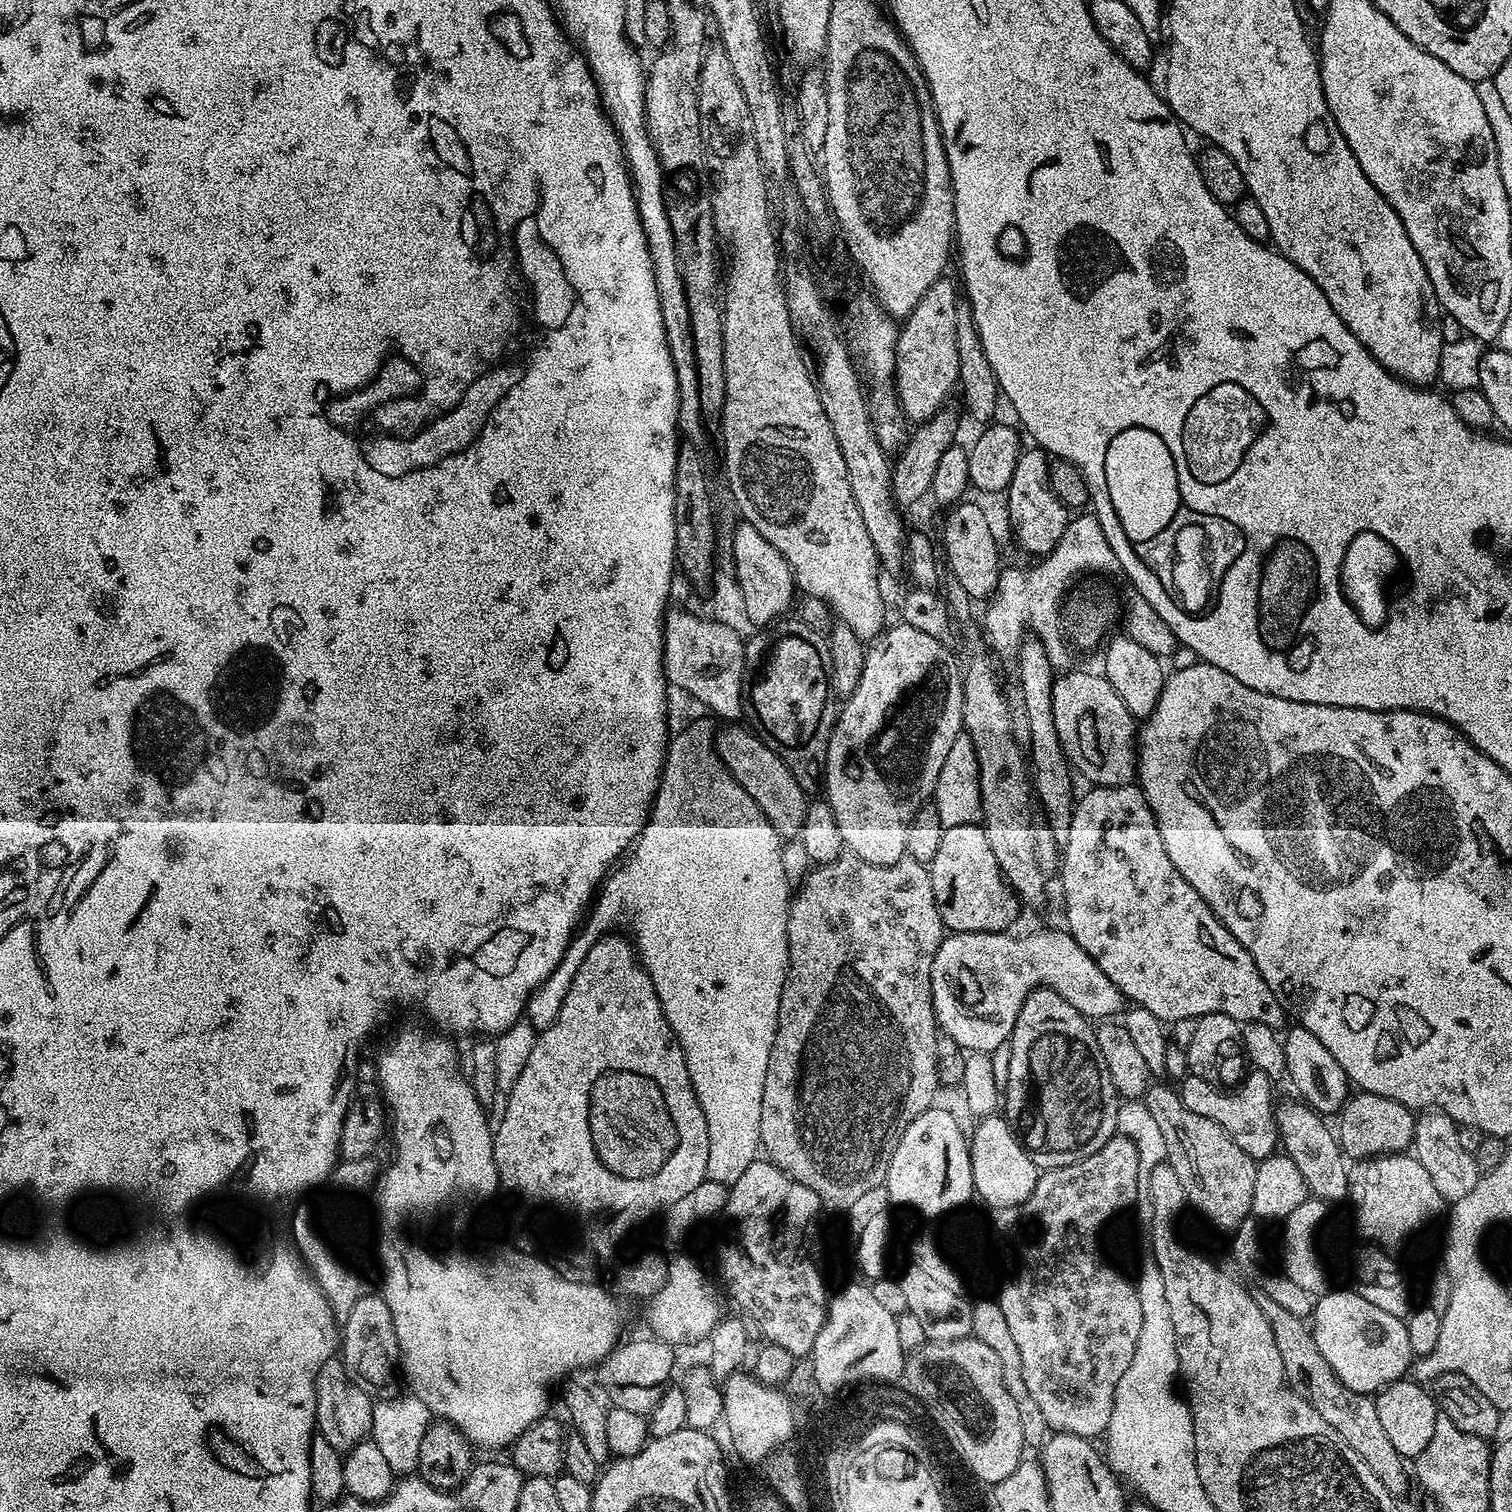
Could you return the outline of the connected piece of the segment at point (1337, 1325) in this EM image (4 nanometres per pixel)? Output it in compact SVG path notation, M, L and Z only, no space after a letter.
M1329 1290L1319 1297L1310 1315L1310 1329L1326 1362L1354 1391L1375 1394L1387 1384L1405 1379L1414 1363L1407 1323L1399 1316L1386 1314L1386 1310L1378 1310L1354 1290Z

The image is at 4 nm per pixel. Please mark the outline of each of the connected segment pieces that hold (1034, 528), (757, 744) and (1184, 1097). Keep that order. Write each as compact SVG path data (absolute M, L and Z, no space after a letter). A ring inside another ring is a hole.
M1039 446L1025 447L1021 451L1018 462L1014 466L1014 474L1010 478L1006 489L1008 496L1008 520L1012 523L1012 532L1016 535L1016 540L1028 552L1033 552L1034 557L1040 558L1045 554L1052 552L1058 545L1059 539L1062 538L1063 531L1066 530L1070 519L1069 509L1065 508L1063 502L1054 494L1050 486L1050 474L1048 465L1050 463L1049 453L1045 452Z
M724 726L724 729L716 732L716 753L720 755L720 760L738 782L738 786L742 786L746 794L750 794L758 810L762 810L770 826L774 826L781 838L799 837L810 803L809 797L802 790L802 786L798 786L794 774L790 774L786 762L782 762L782 758L778 758L778 754L770 750L770 746L762 743L756 733L747 727L736 727L740 726Z
M1249 1071L1235 1090L1221 1090L1217 1085L1206 1082L1206 1078L1187 1075L1179 1081L1180 1100L1189 1110L1213 1119L1223 1130L1257 1162L1273 1155L1280 1144L1280 1132L1276 1128L1276 1107L1272 1100L1273 1077L1265 1072Z

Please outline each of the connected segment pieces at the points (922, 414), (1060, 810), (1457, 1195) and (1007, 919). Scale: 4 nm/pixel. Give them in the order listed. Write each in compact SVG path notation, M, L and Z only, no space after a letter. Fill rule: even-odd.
M940 277L934 285L919 299L911 314L903 321L899 340L896 343L896 390L900 398L900 407L909 421L923 422L932 417L949 403L948 395L952 388L957 387L958 374L958 344L957 344L957 306L960 297L955 286L947 277Z
M1037 638L1023 641L1018 657L1020 664L1020 690L1018 696L1026 704L1027 717L1030 718L1030 742L1026 745L1027 755L1030 757L1030 782L1034 787L1034 796L1044 807L1048 818L1048 828L1051 839L1062 846L1066 838L1070 838L1070 822L1074 807L1072 796L1073 769L1068 763L1068 756L1062 750L1062 742L1058 738L1058 730L1054 726L1054 710L1052 709L1052 682L1054 667L1047 657L1047 650L1043 642Z
M1424 1110L1416 1116L1411 1151L1416 1160L1422 1162L1426 1174L1430 1174L1430 1179L1434 1181L1438 1194L1442 1194L1442 1198L1449 1205L1457 1204L1459 1200L1466 1198L1466 1194L1474 1190L1481 1178L1482 1174L1476 1168L1475 1155L1462 1150L1462 1145L1458 1143L1458 1125L1445 1112Z
M979 823L943 829L938 850L926 867L934 886L938 914L949 933L1008 932L1019 918L1020 898L1004 879L998 858L994 858L994 850L990 850L990 838L986 838Z

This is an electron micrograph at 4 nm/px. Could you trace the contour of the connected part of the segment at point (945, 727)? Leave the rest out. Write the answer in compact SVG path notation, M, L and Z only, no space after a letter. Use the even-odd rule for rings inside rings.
M903 622L885 627L884 631L867 645L865 651L865 665L862 666L861 678L857 688L846 696L844 706L839 709L835 724L832 725L828 753L824 763L822 788L825 788L826 799L834 810L834 818L838 822L838 830L844 839L844 847L851 855L862 858L871 864L893 864L904 859L906 855L906 834L914 816L926 801L935 793L938 774L942 770L942 762L946 762L946 754L950 754L950 746L964 732L964 715L962 714L962 675L961 665L956 664L956 656L944 645L945 641L938 636L931 636L922 630L914 630L914 626Z

